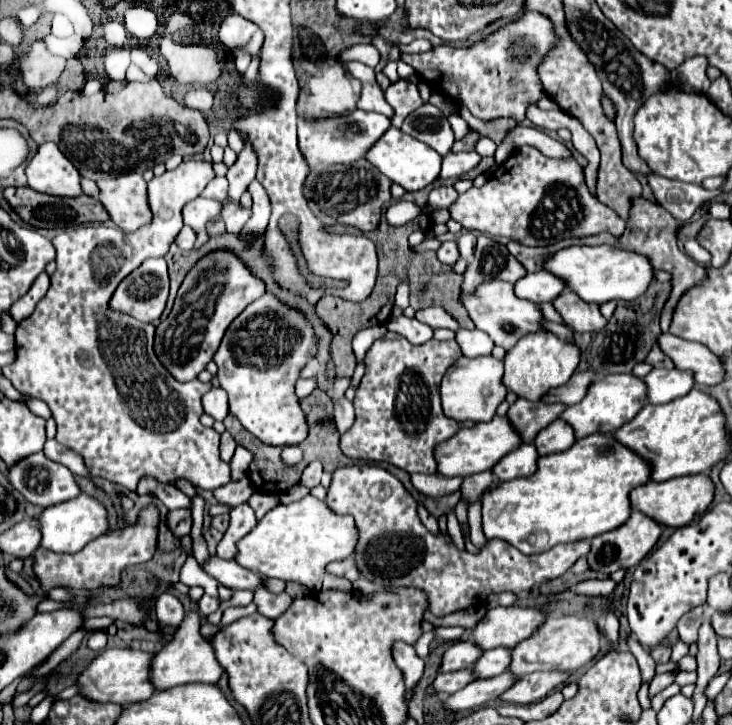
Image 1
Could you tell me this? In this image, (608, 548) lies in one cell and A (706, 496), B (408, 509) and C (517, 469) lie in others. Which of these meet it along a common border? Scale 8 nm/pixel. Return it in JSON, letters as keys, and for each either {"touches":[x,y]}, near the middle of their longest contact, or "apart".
{"A":{"touches":[648,516]},"B":{"touches":[590,548]},"C":"apart"}

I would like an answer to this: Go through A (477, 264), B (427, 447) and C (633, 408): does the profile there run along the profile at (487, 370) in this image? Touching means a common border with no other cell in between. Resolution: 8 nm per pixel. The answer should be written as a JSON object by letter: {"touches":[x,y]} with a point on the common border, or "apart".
{"A":"apart","B":{"touches":[441,400]},"C":"apart"}

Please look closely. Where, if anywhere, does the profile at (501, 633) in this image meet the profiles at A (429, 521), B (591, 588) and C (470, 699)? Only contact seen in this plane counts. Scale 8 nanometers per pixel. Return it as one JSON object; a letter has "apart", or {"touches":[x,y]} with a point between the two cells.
{"A":"apart","B":"apart","C":"apart"}

